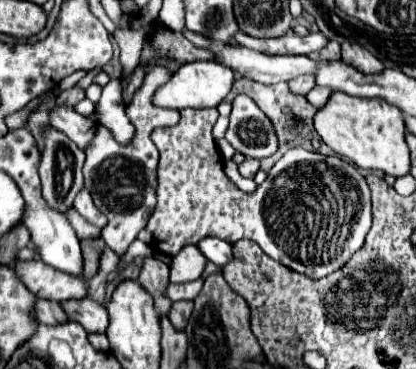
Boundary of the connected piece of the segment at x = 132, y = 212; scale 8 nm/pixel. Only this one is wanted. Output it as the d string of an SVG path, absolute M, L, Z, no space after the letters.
M156 65L150 73L146 73L142 87L136 89L132 101L126 105L128 119L132 119L132 125L136 125L136 137L132 137L132 145L116 145L116 141L112 141L112 133L108 133L104 125L98 125L96 137L88 143L86 149L86 161L82 167L84 187L88 193L92 193L94 205L108 217L108 225L102 229L102 239L118 255L126 253L128 245L136 239L140 229L144 229L152 209L156 207L158 149L154 143L150 143L150 133L156 127L176 125L180 119L178 109L160 109L152 105L152 93L164 85L168 77L172 77L170 67Z

